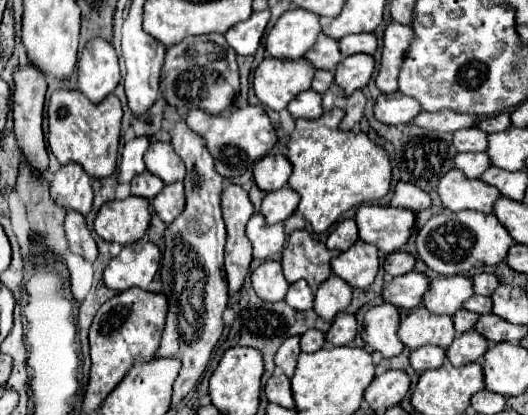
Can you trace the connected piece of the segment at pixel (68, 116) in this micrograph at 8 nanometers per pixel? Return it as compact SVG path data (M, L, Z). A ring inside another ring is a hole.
M55 90L49 98L49 148L59 164L79 162L93 178L111 176L117 166L119 130L121 130L121 104L115 94L109 94L99 104L89 102L79 90Z

